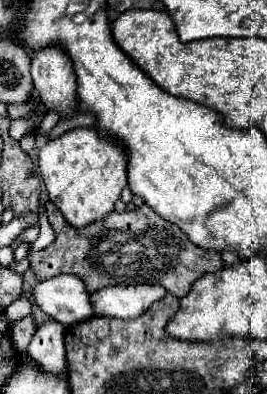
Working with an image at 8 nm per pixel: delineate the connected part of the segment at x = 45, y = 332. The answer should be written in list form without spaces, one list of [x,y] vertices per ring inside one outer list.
[[[46,322],[40,324],[30,346],[28,346],[28,356],[42,366],[44,372],[62,376],[66,370],[66,360],[64,360],[64,326],[60,322]]]

